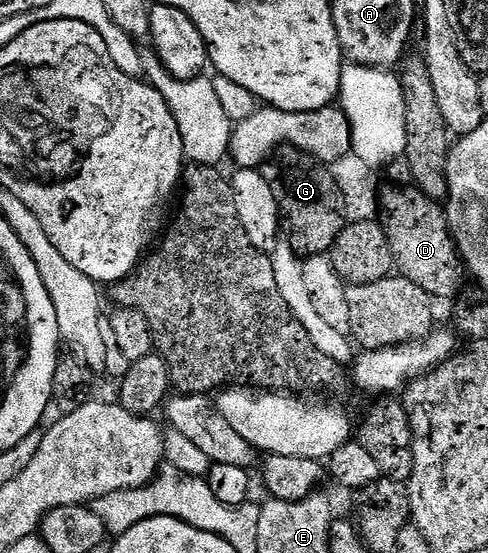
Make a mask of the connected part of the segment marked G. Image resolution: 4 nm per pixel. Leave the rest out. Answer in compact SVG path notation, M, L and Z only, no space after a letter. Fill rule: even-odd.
M283 149L261 167L279 206L279 221L292 249L300 257L327 255L343 231L345 206L328 168L313 156L296 149Z

